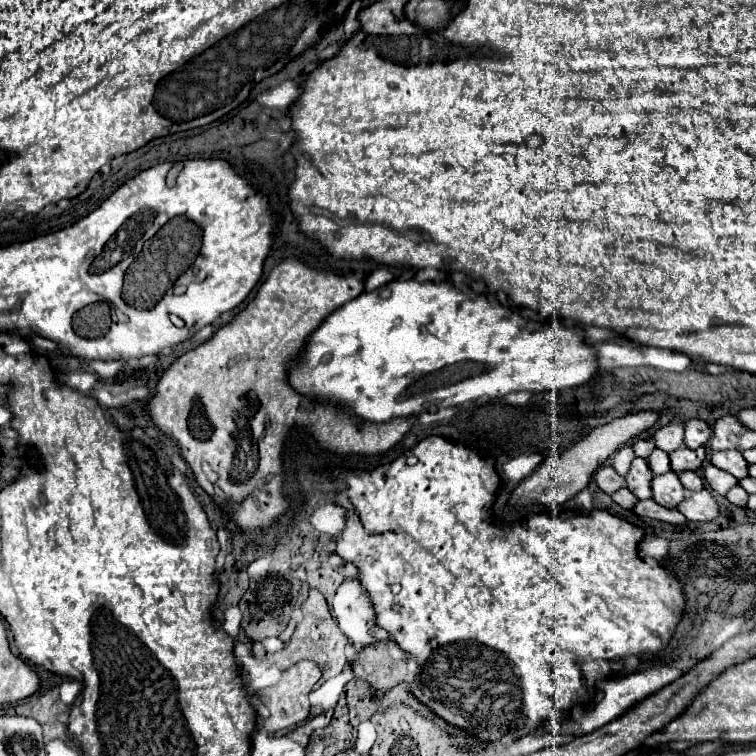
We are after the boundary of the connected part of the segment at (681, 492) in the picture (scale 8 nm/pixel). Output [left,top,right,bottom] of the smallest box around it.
[651,470,685,508]

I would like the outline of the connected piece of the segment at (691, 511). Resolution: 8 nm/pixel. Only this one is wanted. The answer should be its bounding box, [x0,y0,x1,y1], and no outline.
[677,490,719,522]

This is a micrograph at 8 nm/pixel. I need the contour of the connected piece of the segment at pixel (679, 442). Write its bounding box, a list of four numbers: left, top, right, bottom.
[655,424,683,452]

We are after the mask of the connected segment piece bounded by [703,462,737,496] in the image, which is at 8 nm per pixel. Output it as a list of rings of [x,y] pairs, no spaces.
[[[707,462],[703,466],[703,476],[705,476],[709,488],[713,488],[721,496],[725,496],[725,492],[729,492],[729,488],[733,488],[733,484],[737,484],[735,476],[731,476],[729,472],[713,466],[711,462]]]

